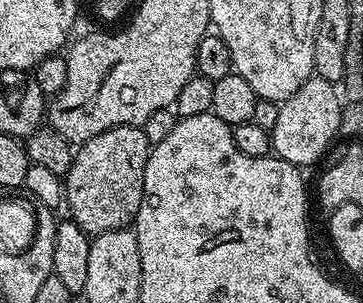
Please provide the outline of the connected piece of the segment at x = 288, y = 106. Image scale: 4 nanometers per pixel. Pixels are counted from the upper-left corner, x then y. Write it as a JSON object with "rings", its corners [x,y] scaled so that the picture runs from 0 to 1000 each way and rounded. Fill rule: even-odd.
{"rings":[[[873,254],[837,267],[837,281],[826,281],[826,294],[815,294],[815,307],[804,307],[804,320],[793,320],[780,340],[766,343],[760,413],[744,436],[744,482],[752,508],[824,558],[846,558],[843,551],[860,548],[906,492],[909,469],[920,455],[934,455],[939,366],[942,337],[931,330],[931,290],[923,277]]]}

